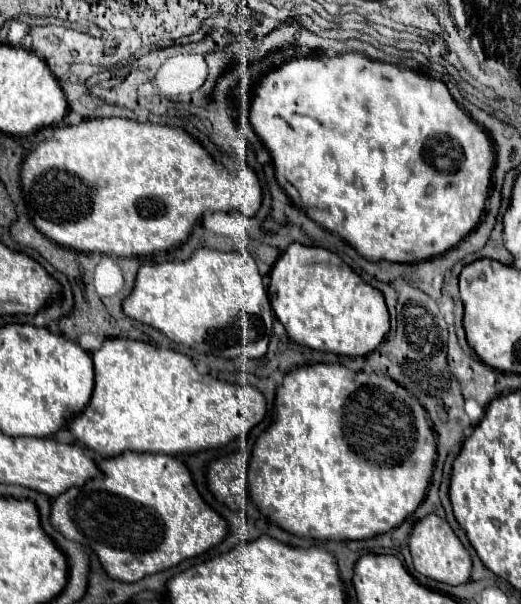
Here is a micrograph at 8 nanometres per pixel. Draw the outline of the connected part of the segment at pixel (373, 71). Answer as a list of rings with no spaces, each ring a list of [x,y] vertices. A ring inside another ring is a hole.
[[[347,52],[337,56],[315,56],[315,58],[295,58],[285,62],[283,66],[271,70],[261,76],[253,86],[251,104],[249,104],[249,120],[255,134],[261,138],[265,148],[273,158],[273,166],[277,172],[277,184],[281,190],[293,200],[297,208],[301,208],[313,222],[323,228],[345,238],[363,258],[371,262],[387,260],[387,262],[421,262],[433,256],[439,256],[453,246],[457,246],[477,224],[487,204],[487,188],[493,170],[493,146],[489,142],[487,132],[477,126],[451,98],[447,86],[439,80],[431,80],[415,70],[393,66],[387,62],[379,62],[369,58],[363,52]]]

